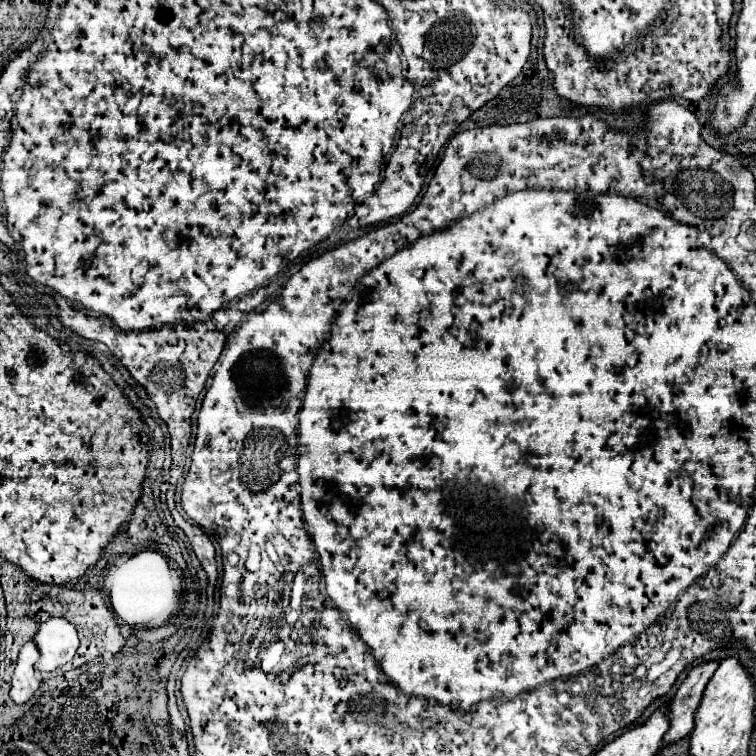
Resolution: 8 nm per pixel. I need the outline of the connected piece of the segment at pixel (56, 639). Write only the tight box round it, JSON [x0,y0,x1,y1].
[33,618,79,672]

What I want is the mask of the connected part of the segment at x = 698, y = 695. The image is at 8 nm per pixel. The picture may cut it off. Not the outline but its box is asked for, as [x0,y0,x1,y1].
[663,660,719,744]

